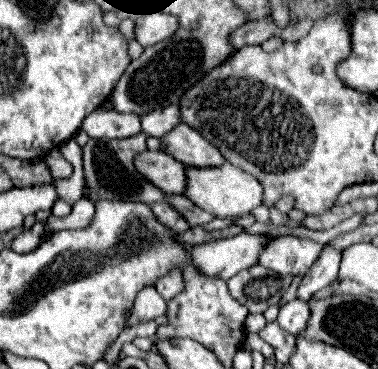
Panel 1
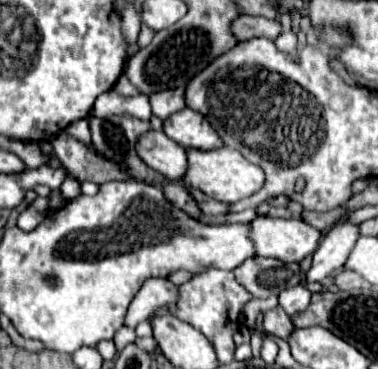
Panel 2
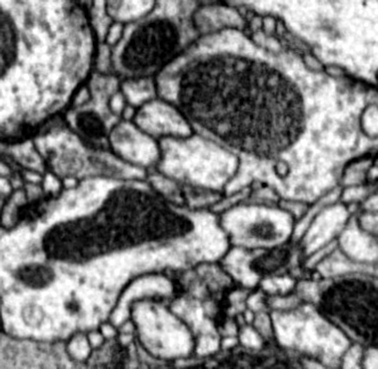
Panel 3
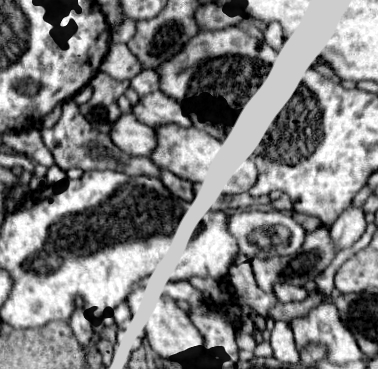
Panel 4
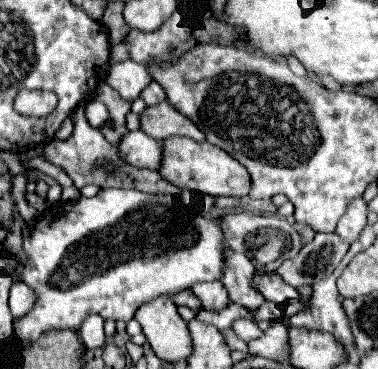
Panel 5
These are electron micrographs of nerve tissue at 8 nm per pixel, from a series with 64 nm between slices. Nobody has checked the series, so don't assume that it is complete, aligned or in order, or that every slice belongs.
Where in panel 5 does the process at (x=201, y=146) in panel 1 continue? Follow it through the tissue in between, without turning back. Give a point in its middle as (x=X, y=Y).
(x=161, y=122)

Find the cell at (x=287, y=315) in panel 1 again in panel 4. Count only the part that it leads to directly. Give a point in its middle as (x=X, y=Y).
(x=285, y=292)

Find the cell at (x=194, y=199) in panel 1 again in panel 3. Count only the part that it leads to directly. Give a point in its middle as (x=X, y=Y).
(x=206, y=165)

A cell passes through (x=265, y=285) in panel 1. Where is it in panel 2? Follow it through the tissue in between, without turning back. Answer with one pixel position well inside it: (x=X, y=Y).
(x=266, y=278)

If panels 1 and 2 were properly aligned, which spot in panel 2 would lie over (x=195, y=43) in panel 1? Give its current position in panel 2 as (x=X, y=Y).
(x=209, y=29)

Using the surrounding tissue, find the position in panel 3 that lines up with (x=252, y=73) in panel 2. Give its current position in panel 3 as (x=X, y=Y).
(x=227, y=62)

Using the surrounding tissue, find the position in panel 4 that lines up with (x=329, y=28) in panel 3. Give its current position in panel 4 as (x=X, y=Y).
(x=364, y=44)

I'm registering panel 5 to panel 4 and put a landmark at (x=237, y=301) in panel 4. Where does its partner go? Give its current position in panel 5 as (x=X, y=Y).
(x=234, y=303)

